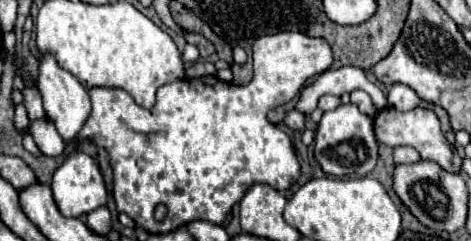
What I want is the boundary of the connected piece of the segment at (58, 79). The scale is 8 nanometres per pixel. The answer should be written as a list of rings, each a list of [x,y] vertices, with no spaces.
[[[41,53],[39,55],[39,81],[37,81],[37,89],[43,95],[43,107],[47,117],[55,123],[59,135],[69,141],[75,137],[75,133],[79,133],[79,129],[83,127],[83,123],[87,121],[89,113],[91,113],[91,101],[87,95],[87,89],[69,73],[63,71],[55,57],[51,53]]]

